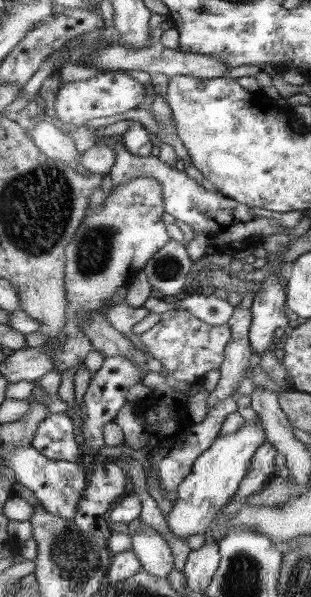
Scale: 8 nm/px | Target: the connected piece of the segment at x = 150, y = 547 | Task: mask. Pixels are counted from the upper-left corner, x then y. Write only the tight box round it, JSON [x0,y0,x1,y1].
[131,523,174,577]

